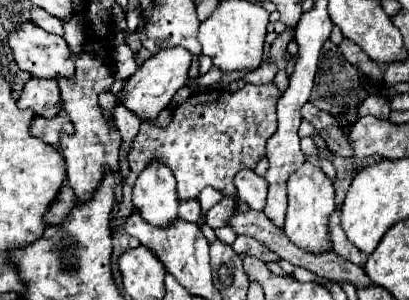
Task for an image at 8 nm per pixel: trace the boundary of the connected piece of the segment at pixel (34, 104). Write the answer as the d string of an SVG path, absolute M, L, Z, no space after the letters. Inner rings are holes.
M30 78L22 90L18 106L22 110L30 108L38 116L44 116L44 118L56 116L60 112L58 82L56 80L44 80L44 78Z

